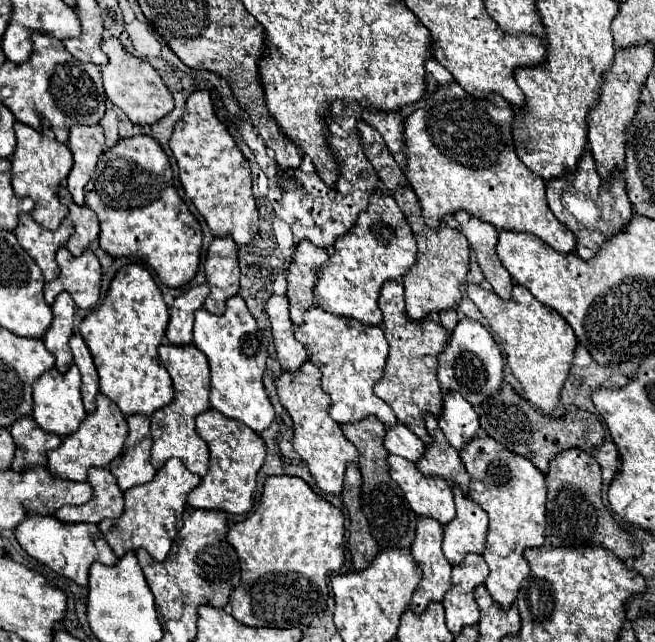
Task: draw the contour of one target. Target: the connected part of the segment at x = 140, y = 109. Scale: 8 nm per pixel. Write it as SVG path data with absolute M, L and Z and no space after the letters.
M115 37L105 39L101 49L109 57L109 65L101 67L105 95L133 123L137 123L137 125L153 125L153 123L157 123L159 119L163 119L165 115L169 115L173 111L173 95L171 95L171 91L167 89L167 85L159 77L159 73L147 61L141 61L141 59L133 57L131 53L127 53L127 49Z

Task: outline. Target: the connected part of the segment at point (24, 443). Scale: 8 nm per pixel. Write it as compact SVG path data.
M31 417L15 421L15 425L11 427L11 435L17 445L17 453L11 465L15 473L21 473L31 467L45 467L47 453L61 445L61 437L41 431Z

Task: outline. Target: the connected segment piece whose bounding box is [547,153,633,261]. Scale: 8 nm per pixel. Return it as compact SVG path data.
M587 153L587 157L579 161L579 173L571 173L571 177L563 177L563 181L547 183L547 201L553 215L575 233L577 237L575 253L583 261L593 259L607 239L611 239L615 233L627 227L633 215L633 205L627 197L623 175L615 173L611 183L603 185L595 169L591 153Z

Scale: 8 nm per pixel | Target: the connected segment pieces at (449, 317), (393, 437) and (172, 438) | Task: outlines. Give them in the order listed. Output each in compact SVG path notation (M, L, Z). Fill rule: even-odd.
M451 309L451 313L439 313L439 319L441 319L441 325L445 327L445 331L451 335L451 331L455 329L459 317L457 317L457 311Z
M401 423L397 427L387 429L387 433L385 433L385 447L387 447L389 453L405 457L407 461L413 461L413 463L417 463L423 457L423 453L425 453L423 441L419 441L419 437L415 437Z
M161 345L159 347L159 359L169 371L175 387L175 397L169 405L161 407L155 411L151 419L151 437L153 437L153 447L151 447L151 465L155 469L161 469L171 457L177 457L183 461L183 465L203 477L209 469L209 449L205 441L197 435L195 431L195 417L205 413L209 409L209 363L207 357L195 347L195 345Z

